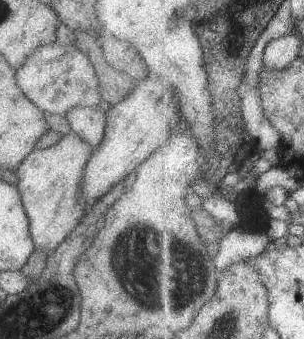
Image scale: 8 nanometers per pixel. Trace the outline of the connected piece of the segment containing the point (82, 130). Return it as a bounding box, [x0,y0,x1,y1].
[65,105,106,147]

